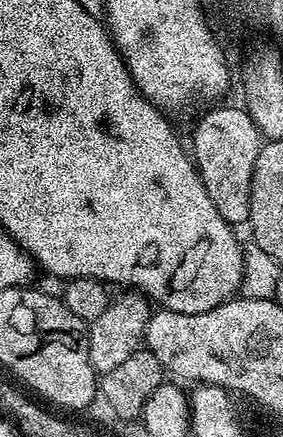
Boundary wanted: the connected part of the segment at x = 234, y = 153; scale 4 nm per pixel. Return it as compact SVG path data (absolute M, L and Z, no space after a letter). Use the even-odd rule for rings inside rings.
M243 106L216 107L208 111L196 123L190 151L194 156L196 170L200 172L210 193L210 201L228 223L247 224L250 213L250 189L254 177L254 161L262 146L262 136Z

